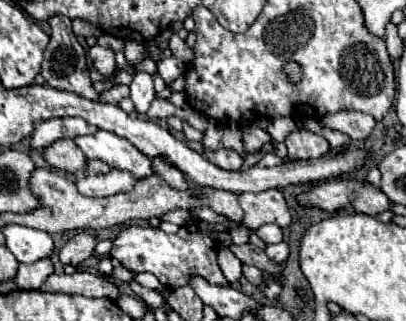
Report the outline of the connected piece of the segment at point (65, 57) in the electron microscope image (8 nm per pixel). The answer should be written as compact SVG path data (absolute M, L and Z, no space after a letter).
M54 16L54 18L50 18L50 28L52 28L50 44L48 44L46 52L44 52L44 62L42 62L40 74L44 76L44 80L48 82L48 86L52 86L52 88L74 92L78 96L84 96L88 100L98 102L100 94L94 90L94 84L90 80L88 56L86 56L86 50L76 40L74 32L72 32L72 22L66 16Z

